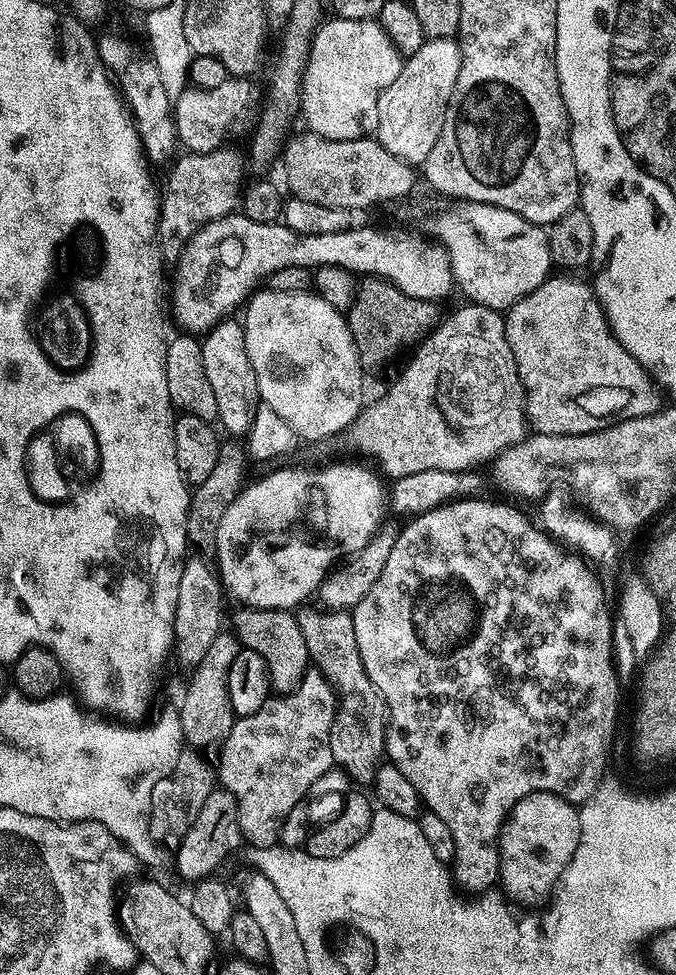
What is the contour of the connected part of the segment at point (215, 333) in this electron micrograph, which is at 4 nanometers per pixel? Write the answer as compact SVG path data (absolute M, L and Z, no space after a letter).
M236 318L221 320L209 332L203 333L200 345L202 366L206 369L206 378L210 381L218 405L216 420L219 427L221 429L224 427L232 435L229 437L243 437L254 422L256 409L262 404L258 378L254 378L254 366L250 366L250 358L246 354L246 334L243 323Z

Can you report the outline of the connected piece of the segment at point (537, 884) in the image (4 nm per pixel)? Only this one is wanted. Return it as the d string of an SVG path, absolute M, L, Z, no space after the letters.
M531 792L513 806L500 831L500 884L503 891L517 901L518 899L543 901L558 882L562 870L566 870L570 858L574 858L574 850L579 841L580 813L577 805L555 796L553 792Z

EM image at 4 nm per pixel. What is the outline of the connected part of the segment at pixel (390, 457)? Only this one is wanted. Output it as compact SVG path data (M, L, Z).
M464 302L445 320L443 317L418 346L420 349L413 354L396 384L396 393L373 404L372 401L365 403L350 429L353 442L376 460L375 467L385 477L392 476L391 479L397 481L410 474L422 474L422 470L468 474L479 464L495 461L497 456L523 443L530 432L528 397L520 381L514 350L510 350L506 338L501 313L481 304Z

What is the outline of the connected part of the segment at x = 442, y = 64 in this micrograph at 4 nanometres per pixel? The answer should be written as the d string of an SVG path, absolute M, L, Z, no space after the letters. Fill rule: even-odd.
M425 39L422 50L407 57L401 63L398 78L380 92L378 98L378 126L374 136L390 154L402 158L413 166L423 165L424 159L434 150L434 142L438 142L438 134L442 134L442 122L446 118L446 106L450 102L450 94L454 90L454 82L458 82L458 70L462 66L460 46L455 39L429 40Z

